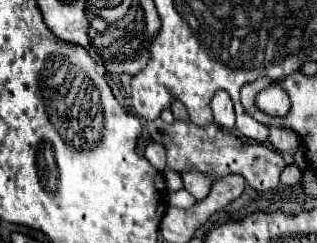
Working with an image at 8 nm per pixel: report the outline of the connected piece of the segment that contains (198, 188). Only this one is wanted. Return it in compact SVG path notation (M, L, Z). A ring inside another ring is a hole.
M184 170L182 172L182 180L184 180L184 188L196 198L206 198L206 194L210 192L210 186L214 184L216 176L212 174L202 174L198 170Z

